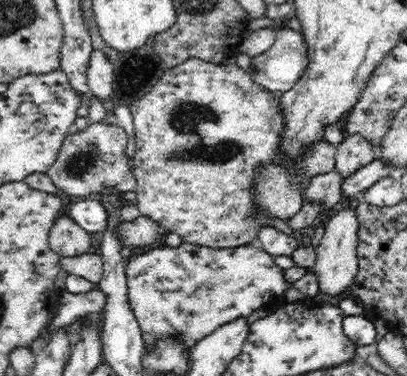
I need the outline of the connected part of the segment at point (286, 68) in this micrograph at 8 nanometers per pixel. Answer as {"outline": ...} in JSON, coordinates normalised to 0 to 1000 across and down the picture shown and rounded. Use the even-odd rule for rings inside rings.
{"outline":[[[703,69],[676,74],[676,109],[654,138],[617,152],[617,210],[671,250],[713,239],[757,176],[742,85]]]}

